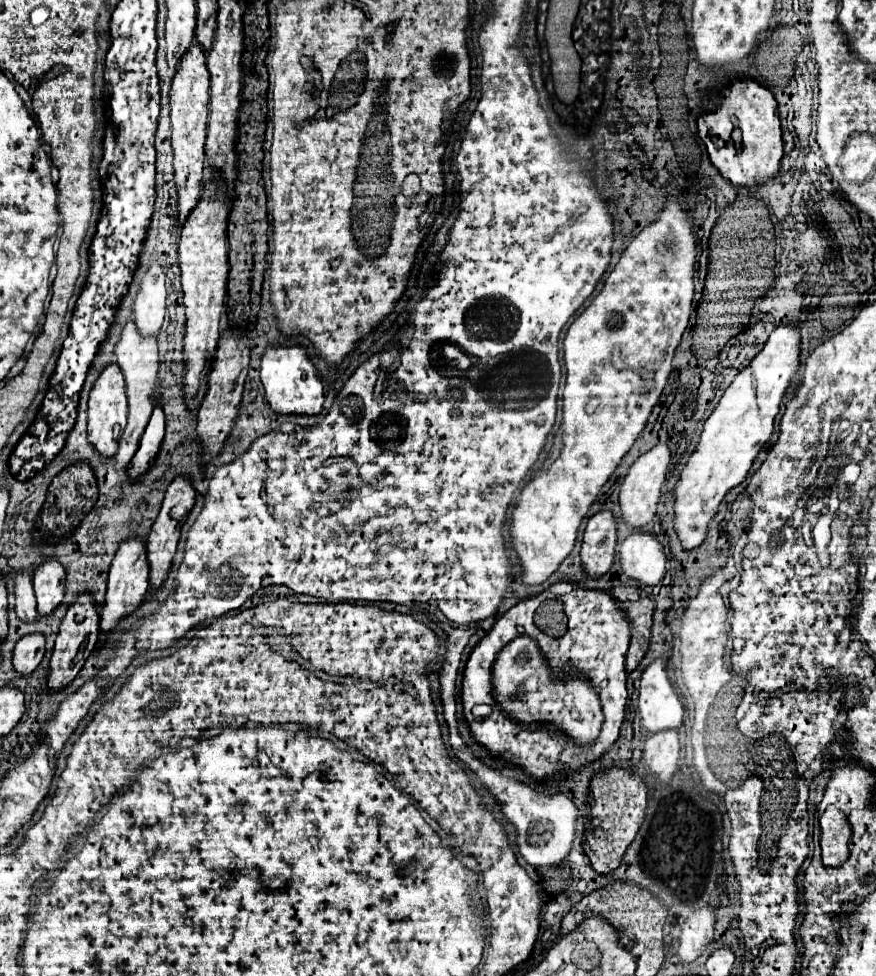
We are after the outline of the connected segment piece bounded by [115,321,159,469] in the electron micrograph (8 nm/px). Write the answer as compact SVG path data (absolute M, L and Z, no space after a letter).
M129 321L123 329L123 335L121 335L121 341L117 345L117 365L121 367L121 373L123 373L123 379L125 379L125 389L127 389L127 401L129 401L129 421L127 421L127 427L119 439L119 451L115 455L115 463L117 467L115 469L125 469L129 465L129 461L133 459L137 447L139 447L139 441L141 441L141 435L149 423L149 417L151 417L151 411L153 411L153 391L155 391L155 385L157 385L157 371L159 371L159 355L157 355L157 341L155 337L141 337L135 323Z

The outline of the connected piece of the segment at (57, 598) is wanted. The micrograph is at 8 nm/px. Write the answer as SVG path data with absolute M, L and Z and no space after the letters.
M47 561L35 571L33 583L37 595L37 611L41 617L47 617L63 603L65 569L59 565L59 561Z

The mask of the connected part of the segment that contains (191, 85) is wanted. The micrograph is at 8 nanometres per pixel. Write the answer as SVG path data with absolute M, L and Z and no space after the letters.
M193 45L187 55L181 59L173 85L171 85L171 147L173 147L173 169L175 169L175 187L177 187L177 217L179 227L189 217L191 209L199 203L203 187L203 161L205 161L205 135L207 135L207 67L205 53L199 45Z

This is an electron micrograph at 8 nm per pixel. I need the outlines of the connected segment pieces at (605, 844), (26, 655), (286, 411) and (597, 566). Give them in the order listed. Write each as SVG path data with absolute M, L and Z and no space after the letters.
M611 767L609 771L599 773L591 781L589 789L591 829L583 837L583 851L589 857L591 867L599 875L607 875L621 865L627 847L643 823L647 809L647 787L639 775L633 775L621 767Z
M35 633L35 635L25 635L23 639L17 641L15 651L13 651L13 669L19 677L31 675L41 659L45 655L45 637Z
M269 345L261 357L261 383L269 407L279 415L317 415L323 409L323 385L305 353L305 347Z
M599 511L587 521L581 545L581 565L589 577L599 579L605 575L615 557L615 519L611 511Z

